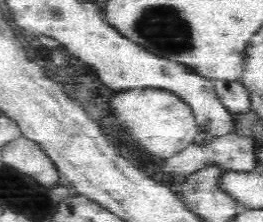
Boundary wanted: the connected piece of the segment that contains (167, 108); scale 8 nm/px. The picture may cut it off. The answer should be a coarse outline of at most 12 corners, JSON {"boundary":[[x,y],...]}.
{"boundary":[[129,90],[111,114],[171,158],[196,142],[192,108],[171,90]]}

